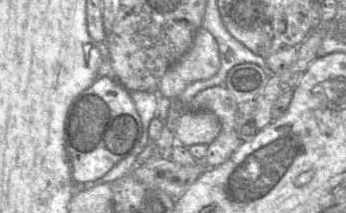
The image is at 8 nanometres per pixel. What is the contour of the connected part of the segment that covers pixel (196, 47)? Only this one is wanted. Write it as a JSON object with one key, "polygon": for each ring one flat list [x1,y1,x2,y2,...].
{"polygon":[[201,26,190,50,161,78,158,92,166,98,176,99,190,83,213,77,220,64,218,44,214,36]]}

